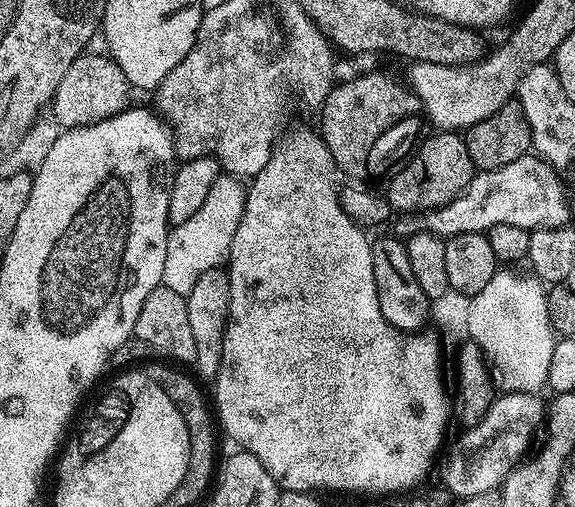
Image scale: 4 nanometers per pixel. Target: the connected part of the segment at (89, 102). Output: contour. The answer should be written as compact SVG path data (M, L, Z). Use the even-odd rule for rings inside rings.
M85 51L77 59L73 59L69 71L57 83L57 91L53 95L49 106L49 113L55 116L55 121L60 130L76 129L93 123L101 123L101 119L109 119L117 115L122 109L128 108L133 88L125 79L121 67L110 56L102 52L91 53Z

